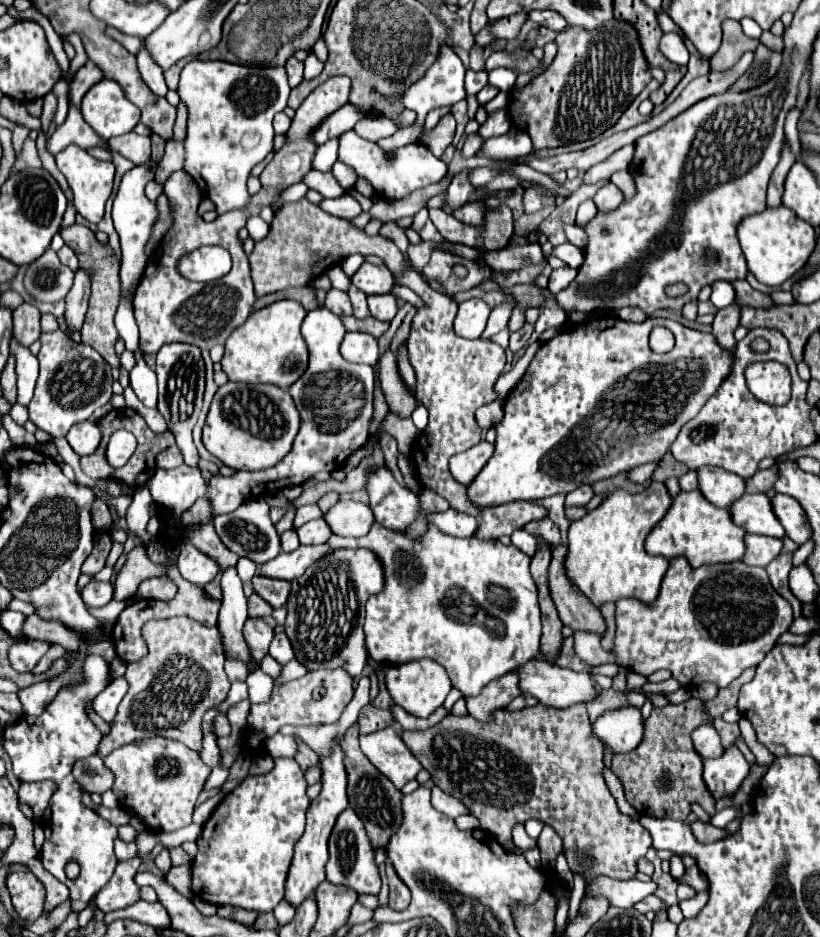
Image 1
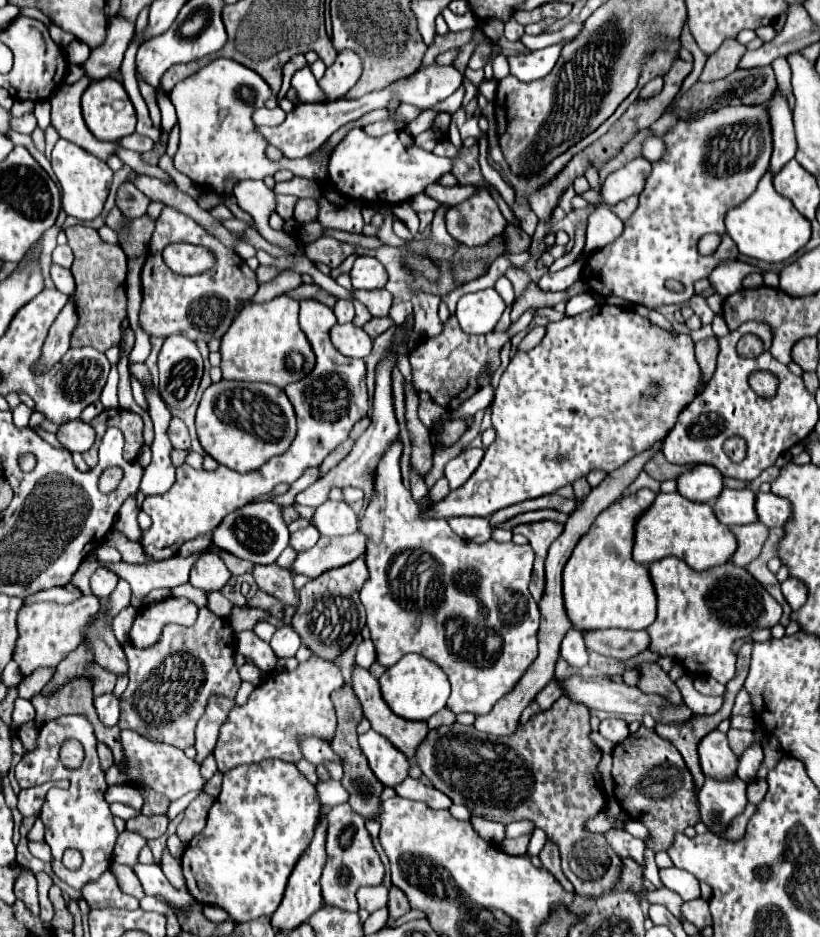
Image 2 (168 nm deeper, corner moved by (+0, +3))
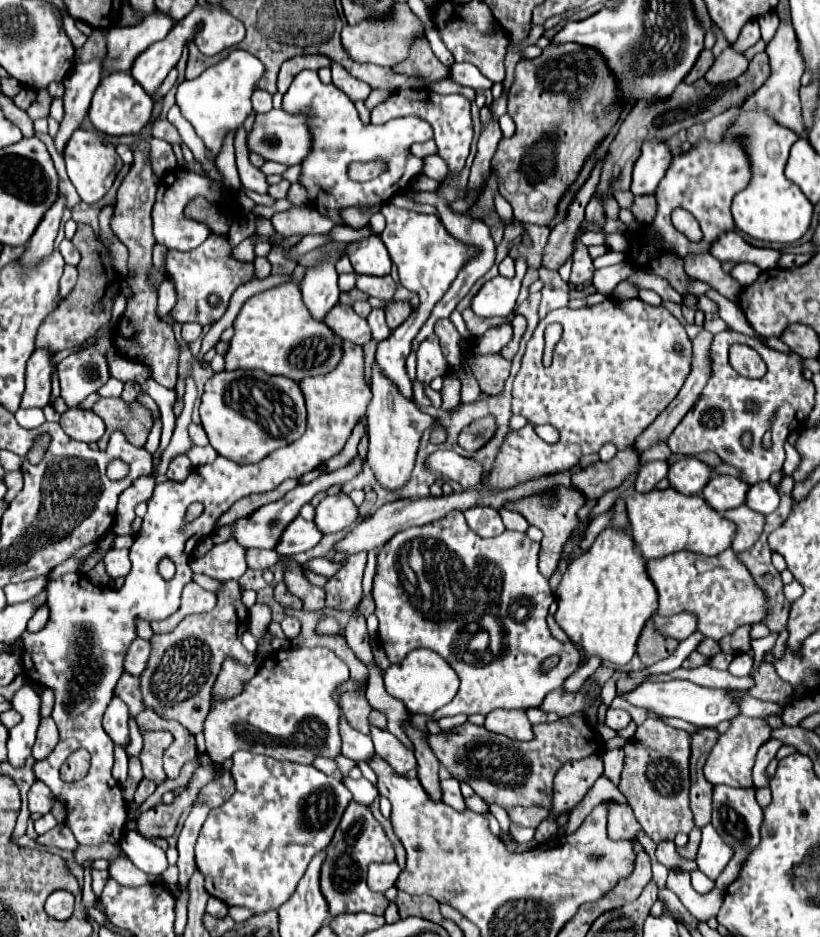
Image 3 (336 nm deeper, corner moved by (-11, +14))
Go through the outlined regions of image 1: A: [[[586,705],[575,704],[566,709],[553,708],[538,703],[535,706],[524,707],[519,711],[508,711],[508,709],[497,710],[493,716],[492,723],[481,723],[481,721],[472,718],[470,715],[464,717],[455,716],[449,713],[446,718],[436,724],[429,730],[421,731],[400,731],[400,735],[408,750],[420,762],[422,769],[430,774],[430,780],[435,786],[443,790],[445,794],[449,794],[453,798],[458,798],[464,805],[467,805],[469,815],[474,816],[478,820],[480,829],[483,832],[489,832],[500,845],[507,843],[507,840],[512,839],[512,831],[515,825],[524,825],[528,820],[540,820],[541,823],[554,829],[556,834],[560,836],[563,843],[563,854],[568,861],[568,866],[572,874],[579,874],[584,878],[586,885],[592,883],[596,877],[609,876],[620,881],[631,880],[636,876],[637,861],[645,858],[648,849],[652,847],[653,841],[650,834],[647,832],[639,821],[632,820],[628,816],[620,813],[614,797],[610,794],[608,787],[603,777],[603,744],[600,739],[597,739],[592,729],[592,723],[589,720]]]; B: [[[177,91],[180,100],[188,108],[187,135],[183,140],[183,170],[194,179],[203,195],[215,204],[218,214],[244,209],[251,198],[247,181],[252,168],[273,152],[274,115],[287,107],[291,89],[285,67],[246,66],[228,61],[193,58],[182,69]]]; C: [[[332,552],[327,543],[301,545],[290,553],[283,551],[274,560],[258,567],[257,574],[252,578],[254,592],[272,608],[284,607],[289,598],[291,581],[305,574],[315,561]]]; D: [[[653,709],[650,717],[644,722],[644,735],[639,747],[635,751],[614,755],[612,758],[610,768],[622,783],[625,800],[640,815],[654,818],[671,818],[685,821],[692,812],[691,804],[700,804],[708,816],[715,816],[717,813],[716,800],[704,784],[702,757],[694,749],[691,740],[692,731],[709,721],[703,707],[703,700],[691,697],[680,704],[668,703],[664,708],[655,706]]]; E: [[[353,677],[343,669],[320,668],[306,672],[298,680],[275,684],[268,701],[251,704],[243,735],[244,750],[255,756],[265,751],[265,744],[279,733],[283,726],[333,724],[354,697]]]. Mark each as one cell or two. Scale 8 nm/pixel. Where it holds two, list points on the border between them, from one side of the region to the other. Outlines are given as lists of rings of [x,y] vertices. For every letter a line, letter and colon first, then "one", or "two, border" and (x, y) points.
A: one
B: one
C: two, border (257, 574), (288, 579), (290, 581)
D: one
E: one

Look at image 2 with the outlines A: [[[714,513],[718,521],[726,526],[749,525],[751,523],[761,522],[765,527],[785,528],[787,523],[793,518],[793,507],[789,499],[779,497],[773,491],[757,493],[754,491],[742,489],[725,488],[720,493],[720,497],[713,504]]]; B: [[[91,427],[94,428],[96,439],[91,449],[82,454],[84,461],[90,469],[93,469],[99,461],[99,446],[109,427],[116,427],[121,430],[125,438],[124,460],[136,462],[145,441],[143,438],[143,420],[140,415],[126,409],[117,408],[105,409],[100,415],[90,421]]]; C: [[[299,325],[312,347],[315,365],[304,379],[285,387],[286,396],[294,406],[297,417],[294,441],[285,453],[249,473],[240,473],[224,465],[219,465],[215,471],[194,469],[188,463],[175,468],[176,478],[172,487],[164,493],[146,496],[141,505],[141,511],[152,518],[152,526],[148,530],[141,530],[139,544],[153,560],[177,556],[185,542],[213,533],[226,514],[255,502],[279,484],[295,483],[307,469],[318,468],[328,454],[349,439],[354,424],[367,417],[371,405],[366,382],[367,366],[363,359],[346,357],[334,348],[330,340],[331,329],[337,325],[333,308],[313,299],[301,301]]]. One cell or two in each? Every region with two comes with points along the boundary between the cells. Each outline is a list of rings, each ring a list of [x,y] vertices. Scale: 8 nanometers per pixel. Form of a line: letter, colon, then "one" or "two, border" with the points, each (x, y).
A: two, border (756, 493), (754, 505), (759, 521)
B: one
C: one

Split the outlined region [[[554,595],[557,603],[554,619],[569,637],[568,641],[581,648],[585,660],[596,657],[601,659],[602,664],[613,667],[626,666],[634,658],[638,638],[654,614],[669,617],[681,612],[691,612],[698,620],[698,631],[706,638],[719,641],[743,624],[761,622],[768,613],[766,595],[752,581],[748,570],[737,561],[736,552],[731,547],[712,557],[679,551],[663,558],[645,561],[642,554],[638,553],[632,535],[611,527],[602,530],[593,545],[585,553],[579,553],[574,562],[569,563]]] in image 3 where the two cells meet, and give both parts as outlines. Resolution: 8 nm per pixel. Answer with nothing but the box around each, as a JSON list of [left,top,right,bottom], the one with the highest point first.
[[554,527,658,667],[646,547,768,641]]

